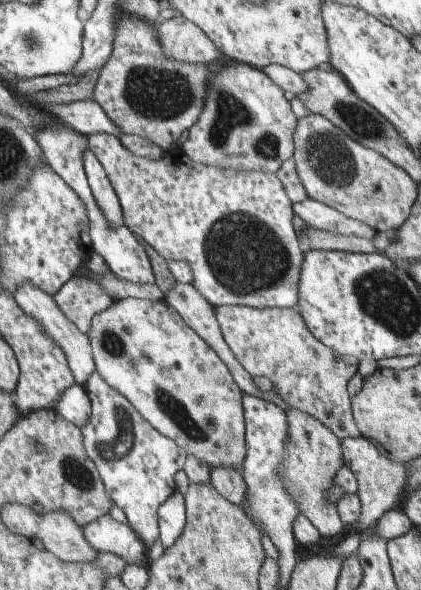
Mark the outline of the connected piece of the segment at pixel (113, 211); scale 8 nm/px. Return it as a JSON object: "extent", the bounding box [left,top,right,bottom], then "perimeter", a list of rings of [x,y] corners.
{"extent":[81,147,123,228],"perimeter":[[[89,147],[85,148],[85,152],[81,156],[83,156],[84,174],[91,196],[95,198],[95,204],[99,206],[105,220],[113,228],[123,225],[119,201],[115,196],[115,192],[113,192],[113,188],[111,188],[111,184],[109,184],[109,180],[107,180],[107,176],[105,176],[105,171],[101,168],[101,164],[97,162],[97,158],[93,156],[93,152],[89,150]]]}

